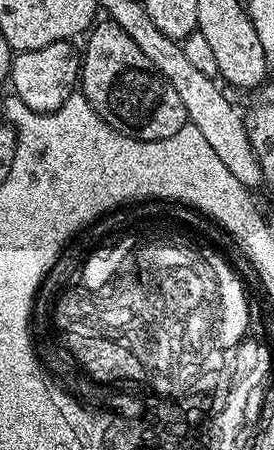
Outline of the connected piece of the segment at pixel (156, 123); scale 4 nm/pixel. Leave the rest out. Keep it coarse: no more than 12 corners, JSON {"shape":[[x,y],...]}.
{"shape":[[115,22],[89,31],[80,92],[141,142],[187,125],[176,88]]}

